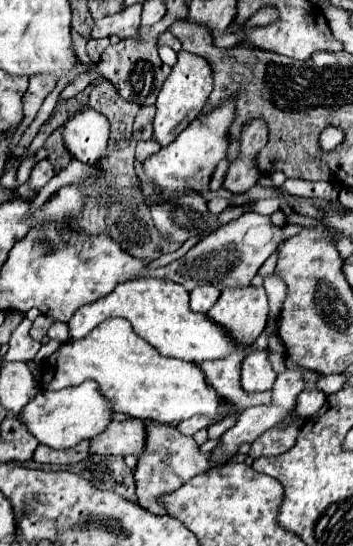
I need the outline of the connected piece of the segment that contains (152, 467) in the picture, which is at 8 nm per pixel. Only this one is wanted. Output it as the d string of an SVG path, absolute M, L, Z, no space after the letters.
M148 423L146 425L146 445L144 445L144 451L138 455L138 463L134 467L138 505L150 513L168 515L168 511L162 503L162 495L174 493L178 487L182 487L194 475L208 471L212 465L210 461L212 461L210 453L202 453L200 447L196 445L194 437L182 435L174 425Z

